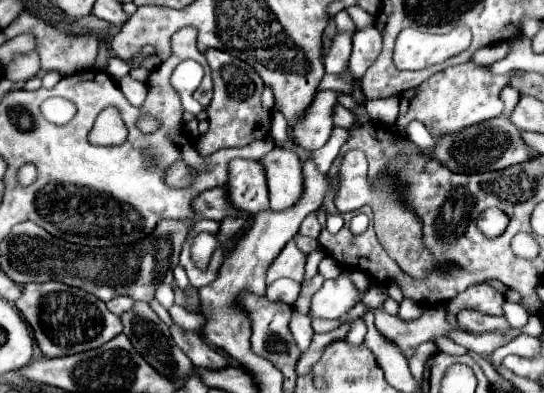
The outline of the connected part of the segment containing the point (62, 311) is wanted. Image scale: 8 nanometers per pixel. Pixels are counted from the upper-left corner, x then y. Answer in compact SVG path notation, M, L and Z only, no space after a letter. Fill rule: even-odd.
M54 280L44 284L26 284L20 300L16 302L16 308L32 326L36 344L48 358L100 348L122 332L120 318L112 314L106 304L100 302L100 298Z

